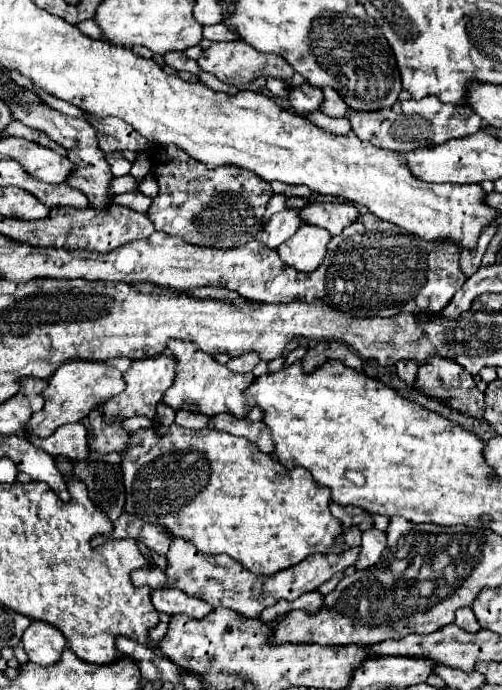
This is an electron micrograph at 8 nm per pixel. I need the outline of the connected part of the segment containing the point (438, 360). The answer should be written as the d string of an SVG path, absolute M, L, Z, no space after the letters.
M435 354L419 364L415 388L429 396L449 398L449 406L469 418L483 418L485 396L477 390L473 376L449 358Z

